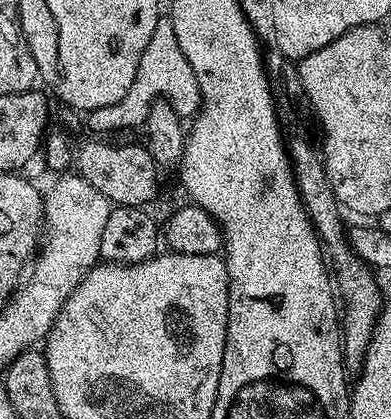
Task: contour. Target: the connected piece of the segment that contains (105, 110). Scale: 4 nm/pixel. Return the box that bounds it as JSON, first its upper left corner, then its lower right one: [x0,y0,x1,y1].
[86,17,203,131]

